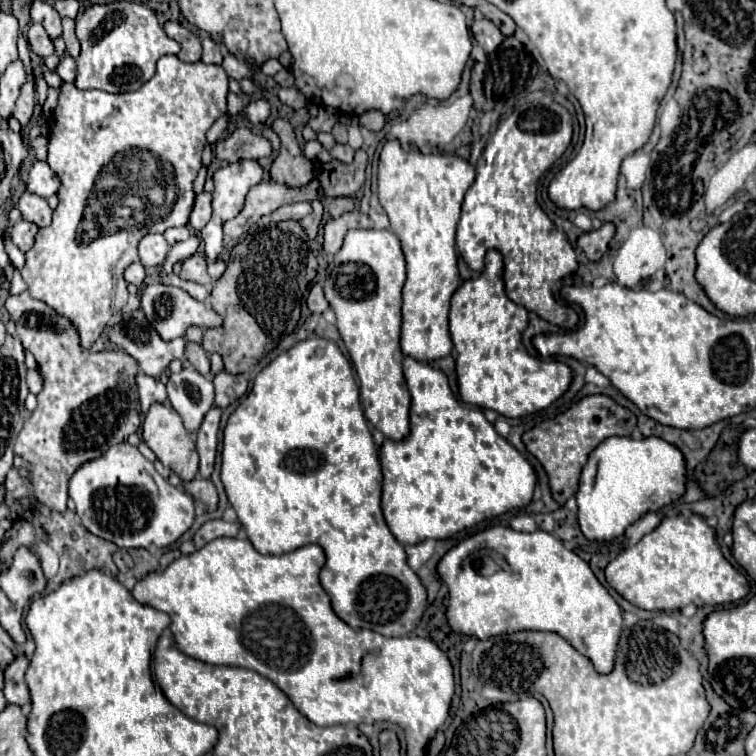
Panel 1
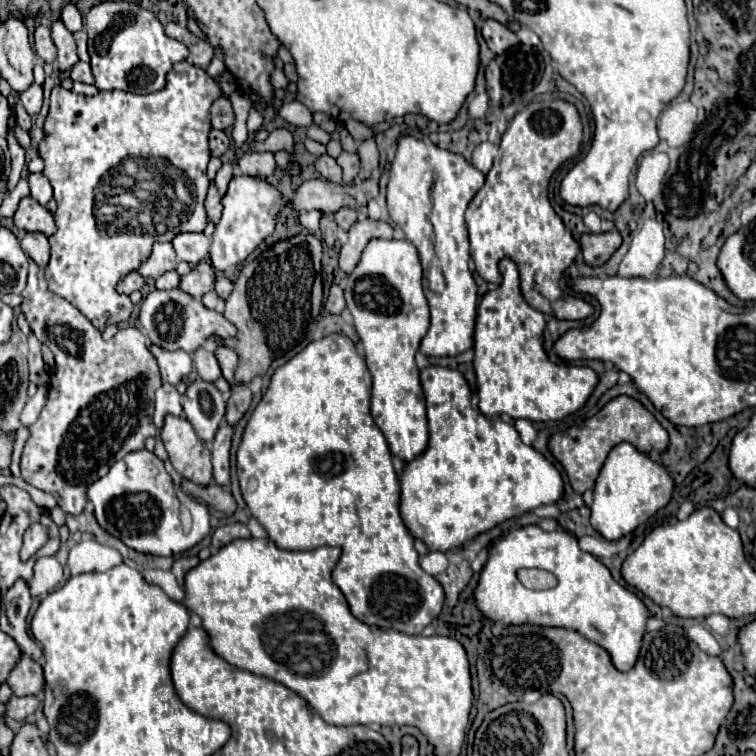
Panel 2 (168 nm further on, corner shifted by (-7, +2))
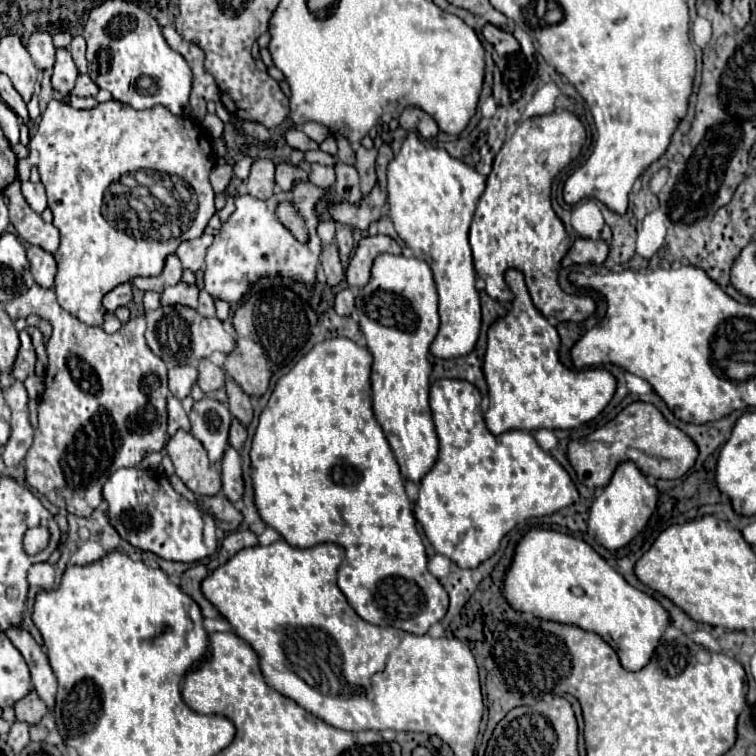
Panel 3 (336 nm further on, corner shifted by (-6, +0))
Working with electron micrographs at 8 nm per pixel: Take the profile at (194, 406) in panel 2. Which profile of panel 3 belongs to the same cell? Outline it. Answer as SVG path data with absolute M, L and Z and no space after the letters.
M203 396L193 402L189 412L191 434L203 444L211 462L219 462L227 448L227 432L231 424L231 414L225 404L211 396Z

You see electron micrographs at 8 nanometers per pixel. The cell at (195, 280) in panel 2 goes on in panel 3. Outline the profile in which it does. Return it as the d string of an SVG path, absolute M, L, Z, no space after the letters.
M179 282L179 284L175 284L175 286L169 286L169 288L163 292L161 304L185 304L185 306L195 308L195 306L197 306L197 296L199 296L197 284Z

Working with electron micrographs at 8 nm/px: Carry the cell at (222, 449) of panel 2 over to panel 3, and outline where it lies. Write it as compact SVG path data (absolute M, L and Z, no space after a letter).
M229 446L221 458L221 482L223 482L223 496L231 502L239 500L243 494L243 472L241 472L241 458L233 446Z

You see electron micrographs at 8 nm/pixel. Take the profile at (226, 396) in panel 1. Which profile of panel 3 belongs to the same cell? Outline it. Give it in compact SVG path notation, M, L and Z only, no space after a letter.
M233 418L231 428L229 428L229 444L231 444L235 450L241 450L245 438L247 438L247 428L245 428L237 418Z

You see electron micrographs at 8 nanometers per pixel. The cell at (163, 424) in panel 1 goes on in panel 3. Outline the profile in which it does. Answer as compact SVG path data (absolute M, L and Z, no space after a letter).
M177 430L167 442L167 454L175 466L175 474L191 492L213 496L221 490L217 466L209 462L203 444L191 432Z

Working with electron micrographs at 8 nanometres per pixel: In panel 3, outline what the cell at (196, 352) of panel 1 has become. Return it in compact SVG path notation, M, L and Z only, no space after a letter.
M203 358L199 362L199 380L197 380L197 384L199 384L199 388L205 394L223 388L223 384L225 384L225 372L223 372L223 368L219 368L211 360Z

